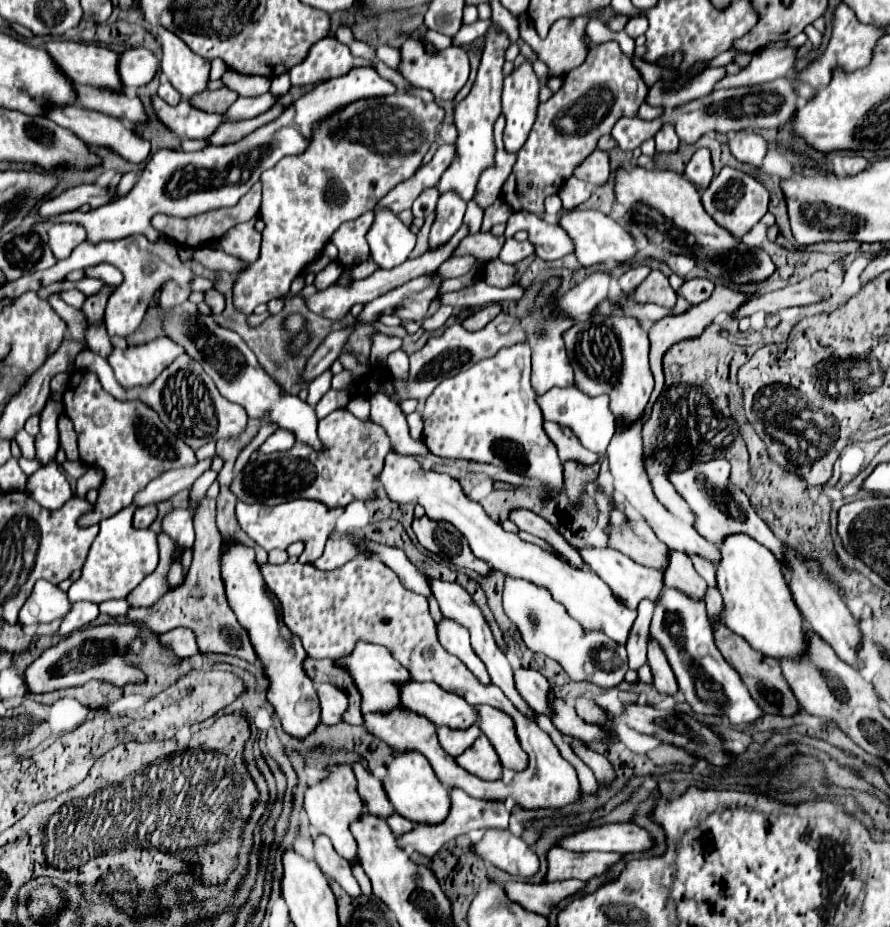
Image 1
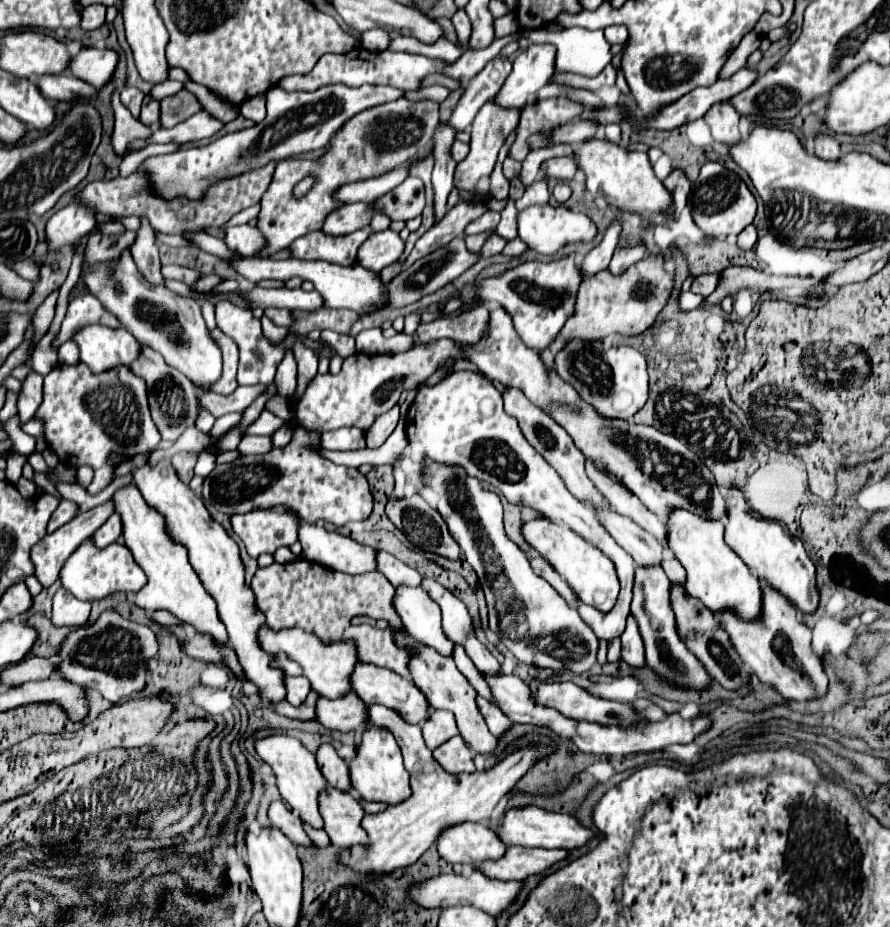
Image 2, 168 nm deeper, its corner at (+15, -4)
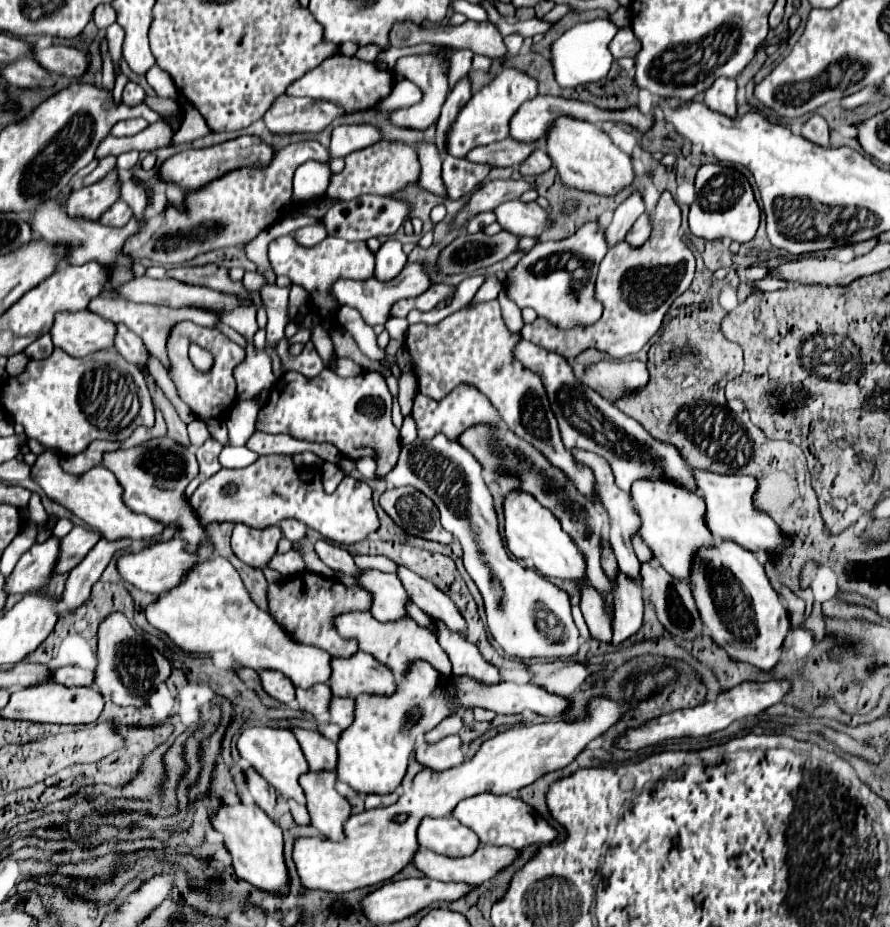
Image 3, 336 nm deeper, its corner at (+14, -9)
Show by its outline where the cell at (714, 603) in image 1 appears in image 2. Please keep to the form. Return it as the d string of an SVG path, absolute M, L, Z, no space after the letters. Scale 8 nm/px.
M665 550L665 560L663 560L663 570L665 574L669 576L671 582L675 582L677 586L681 586L685 590L685 584L687 584L687 574L685 574L685 568L679 564L677 558L673 558L673 554L669 550Z

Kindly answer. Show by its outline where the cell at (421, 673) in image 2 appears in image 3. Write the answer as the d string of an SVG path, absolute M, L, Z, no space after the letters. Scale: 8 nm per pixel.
M350 611L350 613L338 615L338 619L334 619L334 627L336 627L336 631L342 639L356 639L360 651L374 655L374 659L384 663L394 675L402 675L402 671L406 671L406 665L410 661L424 659L436 671L440 671L444 681L452 677L452 667L450 667L448 655L438 645L436 635L428 627L420 627L410 617L390 621L390 623L382 623L382 621L376 621L368 611Z

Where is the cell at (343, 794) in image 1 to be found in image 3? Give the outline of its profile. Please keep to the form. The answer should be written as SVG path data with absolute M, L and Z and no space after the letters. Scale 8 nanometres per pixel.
M248 727L242 731L238 737L238 753L242 759L250 761L252 767L282 795L296 799L298 803L304 805L304 793L302 787L298 785L298 777L308 771L308 763L298 747L296 737L288 729L274 729L274 727Z

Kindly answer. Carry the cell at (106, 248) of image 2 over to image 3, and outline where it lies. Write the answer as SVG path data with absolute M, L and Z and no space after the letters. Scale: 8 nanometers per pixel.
M118 199L110 209L106 209L106 211L102 213L102 217L100 217L98 221L102 221L104 225L122 227L122 225L126 225L126 223L128 223L128 219L130 219L130 217L132 217L130 207L128 207L122 199Z

